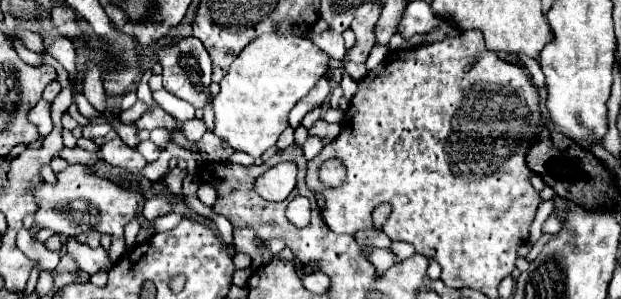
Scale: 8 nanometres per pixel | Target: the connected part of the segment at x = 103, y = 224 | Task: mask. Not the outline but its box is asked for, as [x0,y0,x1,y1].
[30,163,144,257]

